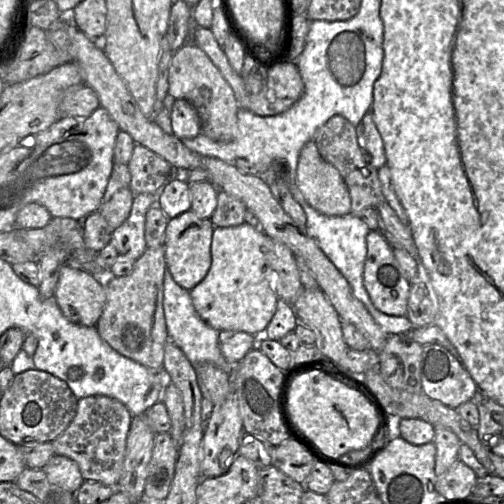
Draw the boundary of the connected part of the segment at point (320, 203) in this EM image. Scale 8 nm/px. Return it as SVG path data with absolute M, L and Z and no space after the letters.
M314 140L302 147L296 166L296 185L307 203L316 211L327 216L342 216L351 213L351 198L348 187L340 172L322 158Z

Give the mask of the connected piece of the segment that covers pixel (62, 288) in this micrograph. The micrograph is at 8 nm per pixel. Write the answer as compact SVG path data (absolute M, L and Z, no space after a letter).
M64 264L60 269L54 298L69 321L94 327L106 304L104 280L81 268Z

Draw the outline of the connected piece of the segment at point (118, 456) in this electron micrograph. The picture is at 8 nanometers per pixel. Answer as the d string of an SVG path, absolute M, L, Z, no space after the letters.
M108 396L78 400L77 413L66 430L51 443L55 455L75 461L86 481L117 487L124 468L126 440L133 416L120 401Z

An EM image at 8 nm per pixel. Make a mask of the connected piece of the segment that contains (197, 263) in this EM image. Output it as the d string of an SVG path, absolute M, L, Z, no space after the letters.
M192 210L170 218L167 222L164 243L166 269L173 280L188 291L199 284L209 271L213 229L210 218L199 218Z

